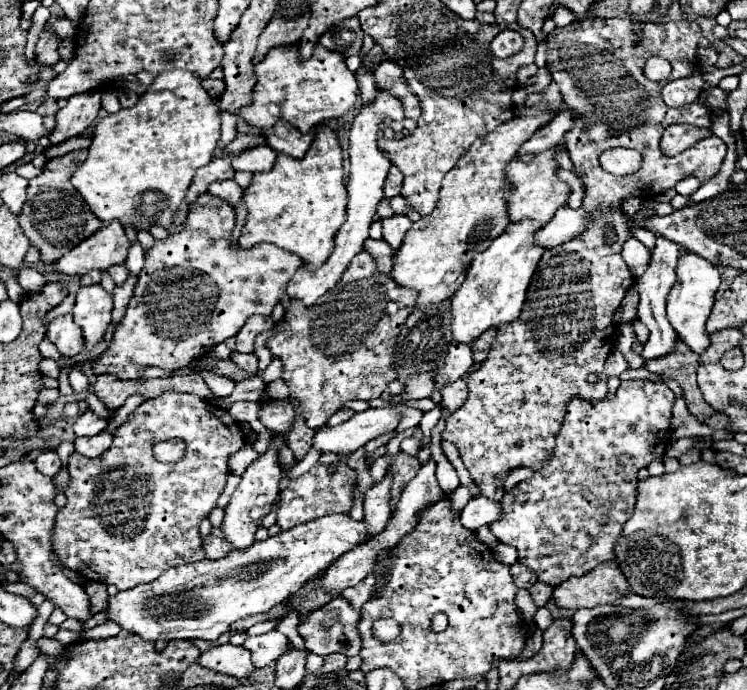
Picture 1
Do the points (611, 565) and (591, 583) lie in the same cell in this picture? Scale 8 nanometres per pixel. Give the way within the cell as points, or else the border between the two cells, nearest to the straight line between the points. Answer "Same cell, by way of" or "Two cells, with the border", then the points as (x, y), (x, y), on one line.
Same cell, by way of (605, 579)

